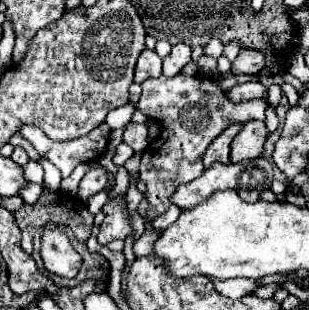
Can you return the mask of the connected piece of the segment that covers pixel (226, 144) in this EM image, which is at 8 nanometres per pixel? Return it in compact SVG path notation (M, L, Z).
M236 123L236 125L230 125L228 129L224 129L224 133L220 133L220 137L216 137L216 141L212 141L204 153L204 167L210 167L212 163L228 163L230 157L230 143L234 139L234 135L242 129L244 125L242 123Z

